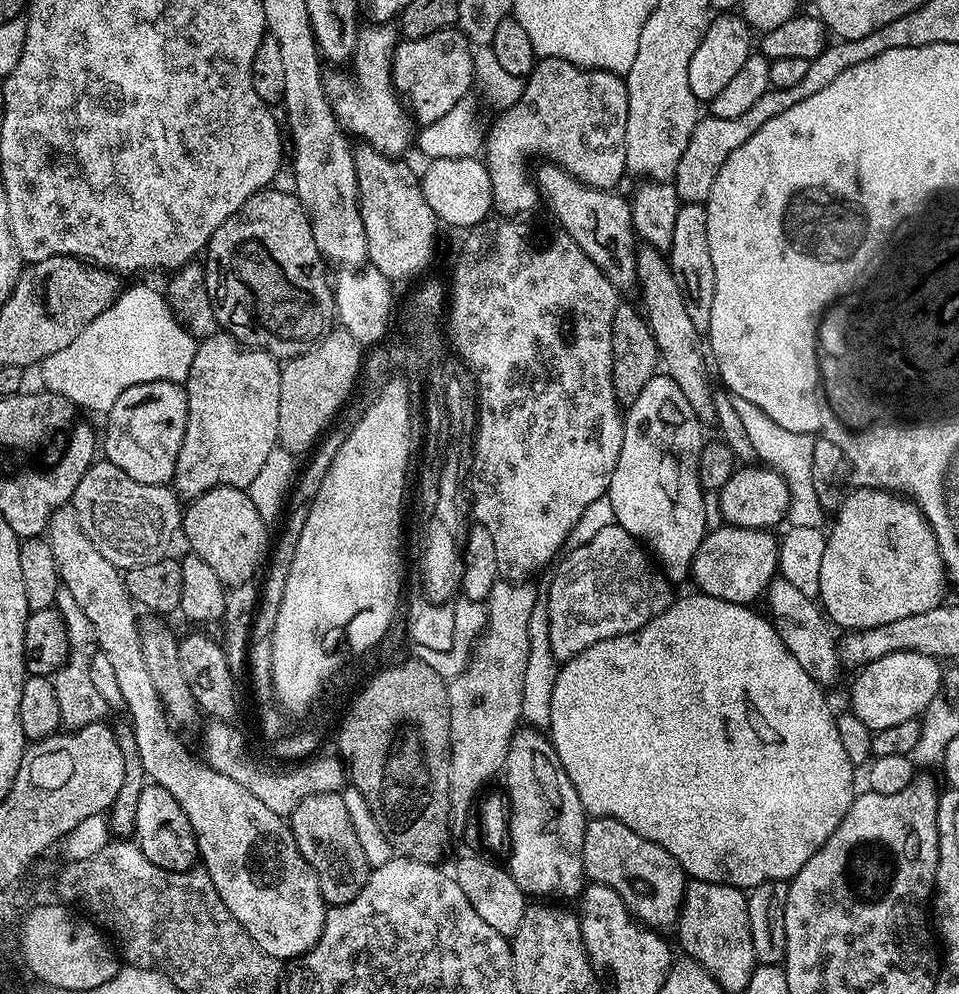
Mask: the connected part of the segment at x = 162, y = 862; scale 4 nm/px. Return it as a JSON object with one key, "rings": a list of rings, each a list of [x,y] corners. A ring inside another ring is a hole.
{"rings":[[[149,783],[138,798],[134,840],[139,844],[142,854],[146,854],[146,858],[150,858],[154,866],[164,868],[167,872],[184,874],[197,867],[196,839],[190,822],[182,806],[178,806],[175,798],[157,784]]]}

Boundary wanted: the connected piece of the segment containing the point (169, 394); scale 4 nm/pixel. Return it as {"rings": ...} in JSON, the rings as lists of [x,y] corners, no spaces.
{"rings":[[[159,380],[156,383],[132,386],[116,399],[112,409],[106,413],[108,429],[102,432],[103,455],[111,464],[118,466],[118,470],[130,474],[134,482],[167,485],[172,479],[174,466],[178,462],[178,450],[186,434],[187,417],[188,394],[181,385],[171,384],[168,380]]]}

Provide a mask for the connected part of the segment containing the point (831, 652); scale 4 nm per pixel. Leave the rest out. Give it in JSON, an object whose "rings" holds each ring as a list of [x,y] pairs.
{"rings":[[[777,578],[768,585],[767,600],[772,607],[771,615],[774,617],[776,630],[782,642],[786,650],[790,650],[794,658],[798,658],[802,670],[806,670],[806,674],[810,674],[810,678],[814,678],[821,686],[834,683],[840,676],[841,649],[838,647],[838,636],[836,640],[837,629],[824,615],[821,605],[813,597],[802,594],[793,583],[783,578]]]}

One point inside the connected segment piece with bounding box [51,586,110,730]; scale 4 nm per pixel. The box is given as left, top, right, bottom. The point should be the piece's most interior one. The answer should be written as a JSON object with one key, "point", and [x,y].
{"point":[80,705]}

